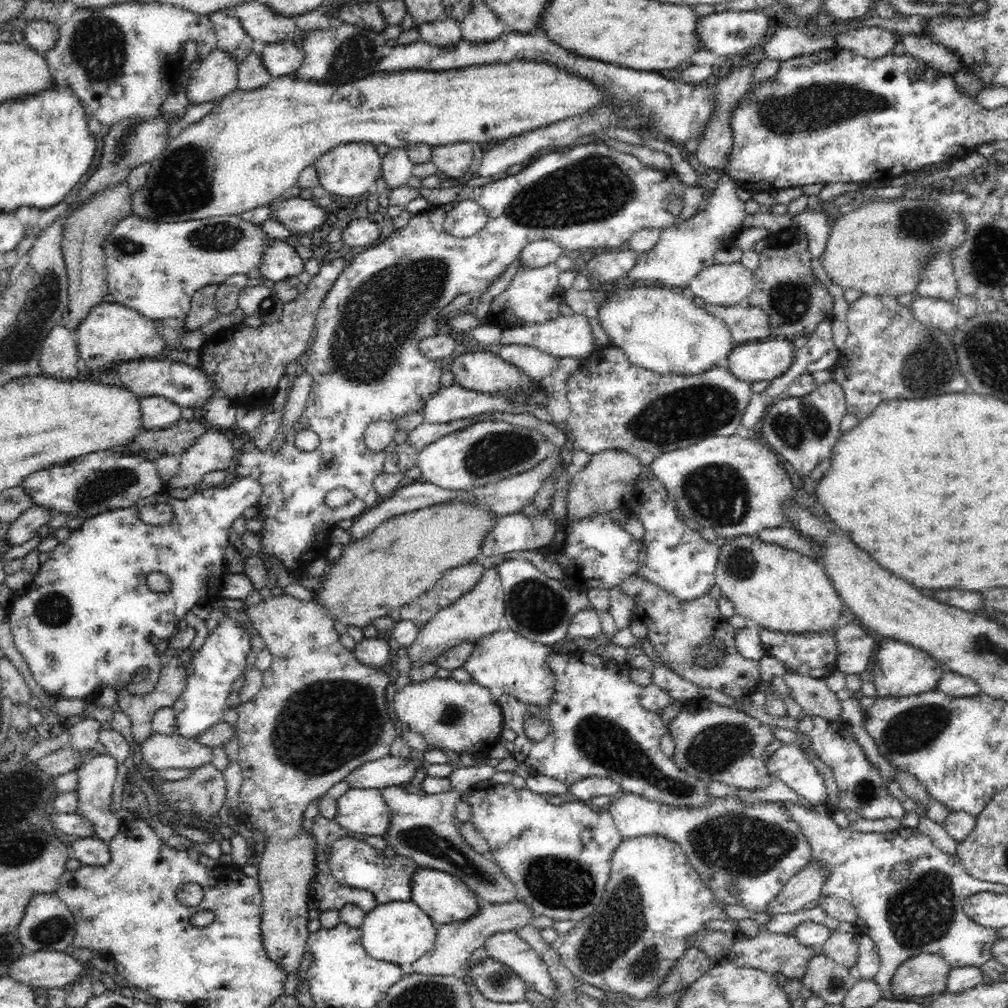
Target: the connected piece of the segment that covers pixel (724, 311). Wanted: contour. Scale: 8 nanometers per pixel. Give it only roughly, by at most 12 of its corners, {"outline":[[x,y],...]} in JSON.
{"outline":[[745,304],[703,308],[726,323],[734,345],[771,337],[769,315]]}

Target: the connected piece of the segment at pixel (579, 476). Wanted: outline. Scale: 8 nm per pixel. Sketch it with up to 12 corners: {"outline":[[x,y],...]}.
{"outline":[[591,456],[566,484],[569,522],[624,507],[642,463]]}

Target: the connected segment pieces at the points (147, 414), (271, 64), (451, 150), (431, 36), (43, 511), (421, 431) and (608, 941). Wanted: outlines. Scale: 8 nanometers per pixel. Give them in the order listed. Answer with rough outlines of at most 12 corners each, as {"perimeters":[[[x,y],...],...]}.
{"perimeters":[[[163,397],[139,400],[143,430],[170,428],[182,407]],[[293,40],[260,46],[274,78],[295,74],[304,49]],[[474,143],[433,148],[431,162],[454,179],[472,166]],[[446,17],[420,25],[420,40],[442,48],[463,38]],[[32,506],[11,522],[5,540],[20,546],[54,514]],[[470,417],[432,424],[423,421],[408,432],[405,443],[420,452],[448,433],[474,423]],[[624,839],[597,908],[551,942],[575,978],[652,998],[732,920],[682,847]]]}

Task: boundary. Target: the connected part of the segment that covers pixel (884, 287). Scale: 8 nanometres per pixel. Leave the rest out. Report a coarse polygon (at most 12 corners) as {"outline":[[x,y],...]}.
{"outline":[[932,200],[852,202],[820,262],[843,290],[915,293],[965,218]]}

